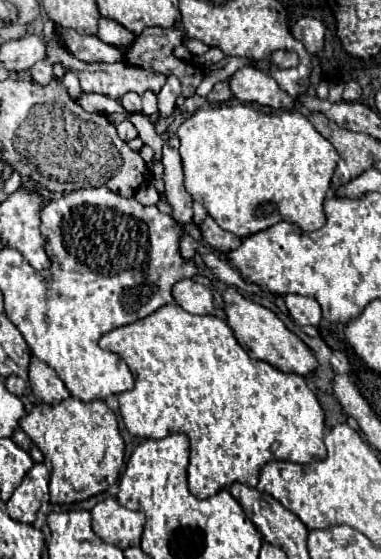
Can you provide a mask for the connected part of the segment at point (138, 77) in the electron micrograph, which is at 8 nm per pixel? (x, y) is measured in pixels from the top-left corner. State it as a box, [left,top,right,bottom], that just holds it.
[44,22,166,98]

